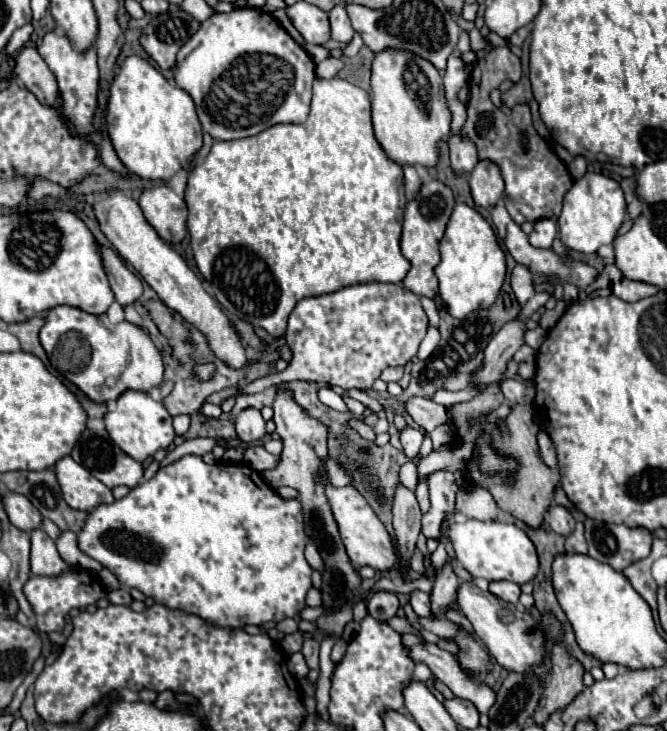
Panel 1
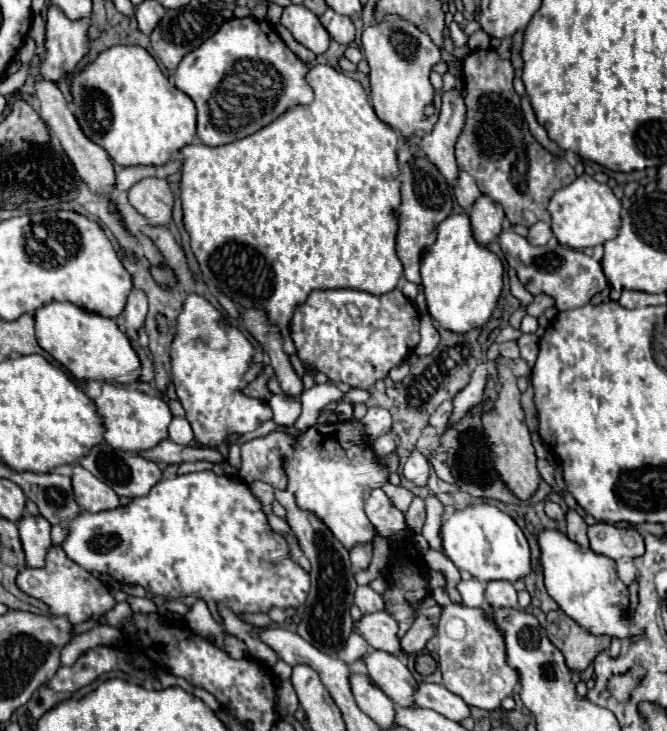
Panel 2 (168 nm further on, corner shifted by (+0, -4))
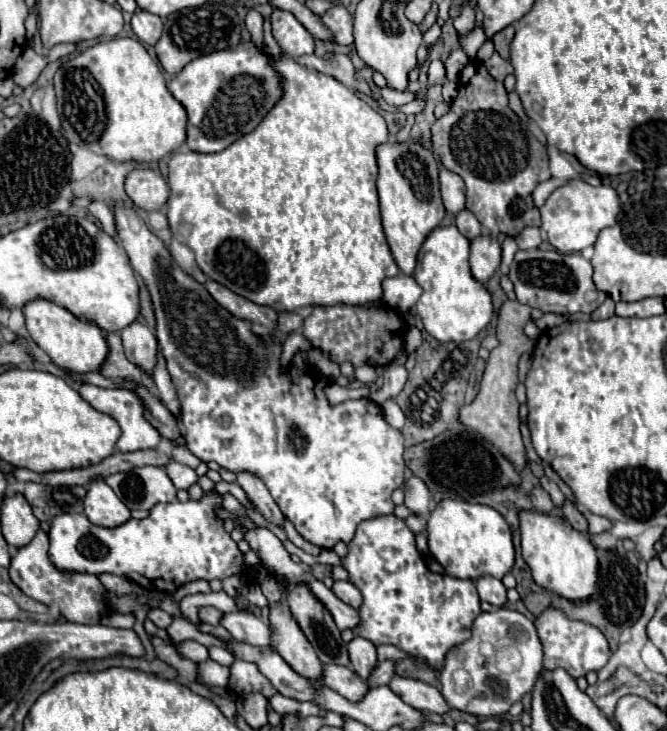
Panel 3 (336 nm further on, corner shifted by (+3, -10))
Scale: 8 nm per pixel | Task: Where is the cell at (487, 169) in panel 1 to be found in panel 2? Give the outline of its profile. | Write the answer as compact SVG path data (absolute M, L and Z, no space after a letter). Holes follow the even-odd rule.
M480 197L476 201L476 209L470 213L472 233L480 247L488 249L490 243L500 239L500 233L504 231L504 213L500 205L496 205L490 197Z

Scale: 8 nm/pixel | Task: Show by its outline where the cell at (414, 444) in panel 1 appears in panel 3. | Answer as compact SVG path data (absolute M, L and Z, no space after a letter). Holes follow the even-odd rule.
M413 475L405 481L403 491L405 491L405 505L411 509L411 513L427 515L427 505L431 501L429 487L425 487L425 483L421 483L421 479Z

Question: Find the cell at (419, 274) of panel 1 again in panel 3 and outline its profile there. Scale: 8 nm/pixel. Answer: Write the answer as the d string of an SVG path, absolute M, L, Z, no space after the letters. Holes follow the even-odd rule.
M383 143L377 147L377 165L379 165L379 203L383 229L393 253L395 263L401 273L411 275L417 263L417 251L429 235L431 229L441 225L445 217L445 207L439 193L439 169L433 151L425 149L419 143Z

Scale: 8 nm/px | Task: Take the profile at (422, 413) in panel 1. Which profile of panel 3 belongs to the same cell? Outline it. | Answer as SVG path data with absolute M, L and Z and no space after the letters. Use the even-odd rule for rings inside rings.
M505 301L501 311L499 311L499 327L497 327L497 337L499 337L499 347L491 351L491 357L487 361L483 381L481 381L481 391L475 397L475 401L467 407L461 407L459 419L465 427L471 427L485 435L511 463L517 471L525 469L527 457L525 457L525 447L519 431L519 401L515 399L515 387L517 387L517 361L523 353L533 351L535 343L525 337L523 325L531 319L531 307L517 303L517 301Z

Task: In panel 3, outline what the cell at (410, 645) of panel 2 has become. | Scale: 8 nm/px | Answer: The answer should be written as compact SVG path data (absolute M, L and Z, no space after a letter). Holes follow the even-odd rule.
M381 661L377 667L375 667L375 671L371 673L371 677L369 677L369 687L379 687L379 685L387 685L389 683L389 679L393 679L393 675L395 675L395 667L397 667L397 663L395 661Z

